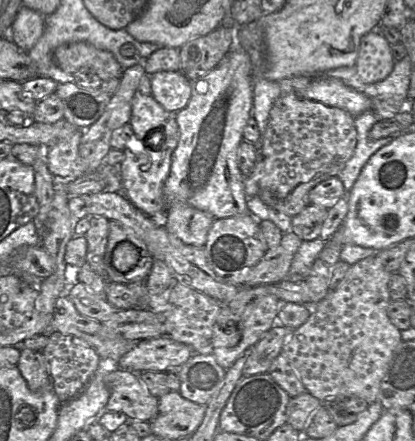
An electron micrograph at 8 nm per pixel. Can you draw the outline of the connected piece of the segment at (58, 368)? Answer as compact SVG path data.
M55 330L49 333L49 342L41 351L47 364L52 381L52 388L61 404L79 396L93 376L100 369L100 357L84 340L75 336L64 335Z

